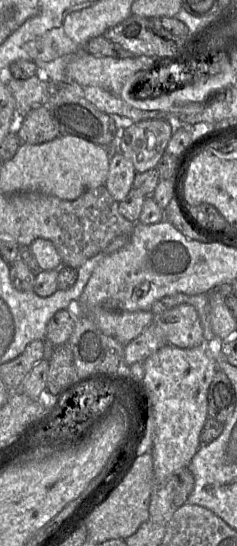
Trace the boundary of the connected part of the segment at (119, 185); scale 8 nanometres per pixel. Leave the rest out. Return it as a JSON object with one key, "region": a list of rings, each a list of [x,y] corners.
{"region":[[[117,152],[110,160],[109,173],[105,187],[118,203],[123,201],[132,189],[136,175],[130,159]]]}

